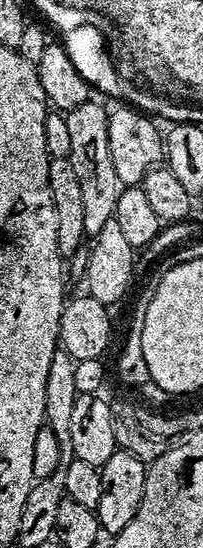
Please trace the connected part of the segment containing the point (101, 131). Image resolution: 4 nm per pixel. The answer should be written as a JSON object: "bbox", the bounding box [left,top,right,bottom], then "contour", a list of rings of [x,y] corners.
{"bbox":[65,99,121,239],"contour":[[[96,99],[85,101],[78,109],[70,109],[65,113],[67,136],[71,138],[68,159],[82,196],[84,231],[91,239],[99,233],[104,224],[112,220],[121,190],[120,181],[111,162],[111,146],[107,143],[108,118],[109,109],[101,106]]]}

